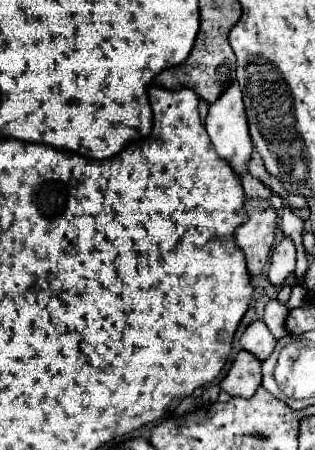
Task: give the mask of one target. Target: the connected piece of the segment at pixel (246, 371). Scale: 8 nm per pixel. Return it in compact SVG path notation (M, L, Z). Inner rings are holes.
M238 351L228 375L220 383L220 389L232 397L252 397L260 387L260 381L260 361L248 351Z

